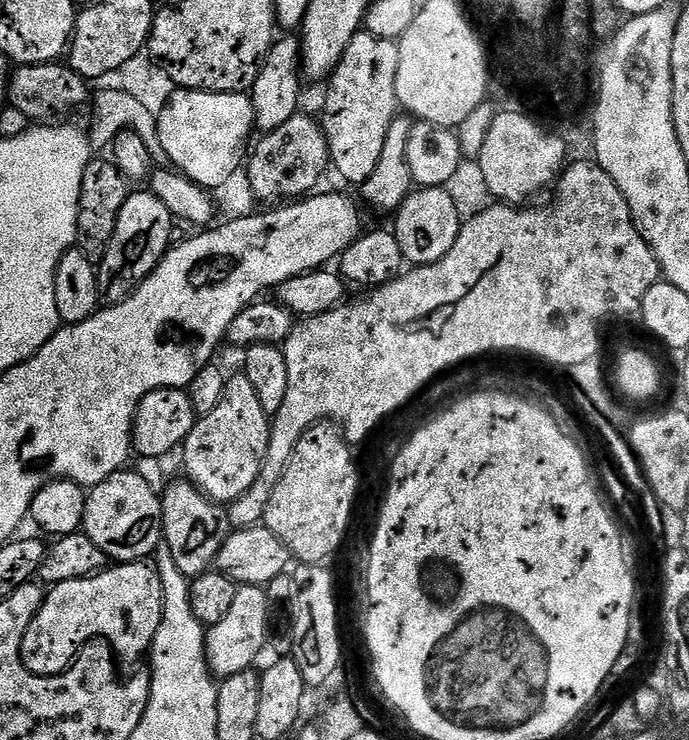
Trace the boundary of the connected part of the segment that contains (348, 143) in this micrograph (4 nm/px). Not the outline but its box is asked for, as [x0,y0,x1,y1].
[322,30,400,186]

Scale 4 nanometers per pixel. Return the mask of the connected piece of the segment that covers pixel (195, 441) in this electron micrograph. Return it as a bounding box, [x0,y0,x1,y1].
[182,374,270,506]

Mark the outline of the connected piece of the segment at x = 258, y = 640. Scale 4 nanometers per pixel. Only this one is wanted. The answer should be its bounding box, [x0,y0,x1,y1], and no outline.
[206,584,270,678]

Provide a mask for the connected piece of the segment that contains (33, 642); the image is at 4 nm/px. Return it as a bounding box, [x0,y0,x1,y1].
[22,562,163,676]

